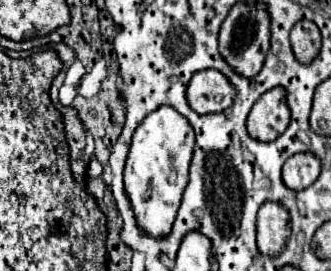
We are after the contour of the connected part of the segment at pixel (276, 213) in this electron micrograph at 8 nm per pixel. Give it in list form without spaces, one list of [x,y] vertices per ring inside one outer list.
[[[267,201],[257,213],[257,245],[265,255],[279,255],[291,233],[289,211],[281,203]]]

